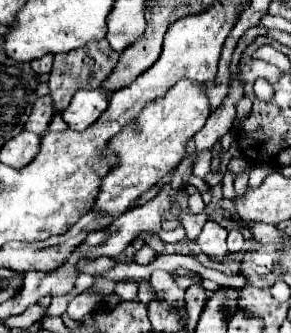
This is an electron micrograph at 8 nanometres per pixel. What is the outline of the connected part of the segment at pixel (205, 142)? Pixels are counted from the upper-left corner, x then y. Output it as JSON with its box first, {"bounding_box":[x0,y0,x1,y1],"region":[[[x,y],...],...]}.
{"bounding_box":[195,74,243,154],"region":[[[233,74],[233,80],[229,84],[229,94],[223,100],[223,104],[217,108],[215,114],[209,116],[207,124],[195,134],[195,144],[197,144],[197,154],[209,146],[213,146],[221,136],[225,136],[235,120],[235,104],[237,100],[243,98],[243,84],[239,82],[237,74]]]}

